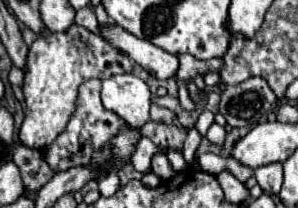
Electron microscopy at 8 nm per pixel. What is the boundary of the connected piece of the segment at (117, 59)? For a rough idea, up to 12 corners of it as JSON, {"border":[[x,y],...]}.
{"border":[[86,28],[40,36],[24,72],[18,138],[42,150],[78,86],[132,70]]}

